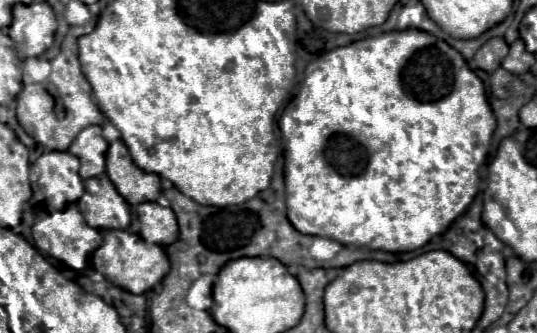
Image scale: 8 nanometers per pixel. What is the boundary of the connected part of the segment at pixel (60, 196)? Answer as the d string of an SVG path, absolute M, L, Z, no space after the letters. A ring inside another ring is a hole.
M45 152L35 162L39 170L39 188L47 200L63 210L67 204L77 202L83 192L83 180L79 176L79 158L69 152Z

